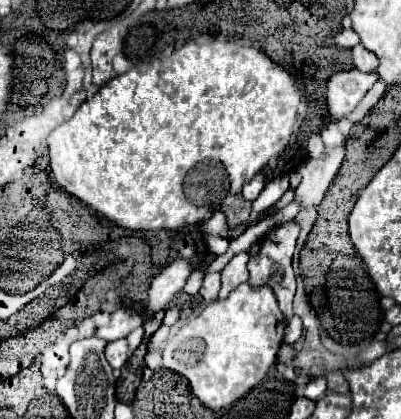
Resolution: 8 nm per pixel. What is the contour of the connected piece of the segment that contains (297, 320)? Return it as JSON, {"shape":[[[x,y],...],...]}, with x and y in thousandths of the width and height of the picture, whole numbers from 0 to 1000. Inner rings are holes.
{"shape":[[[731,757],[721,771],[716,771],[716,785],[711,785],[711,819],[736,819],[756,795],[756,766],[751,757]]]}

